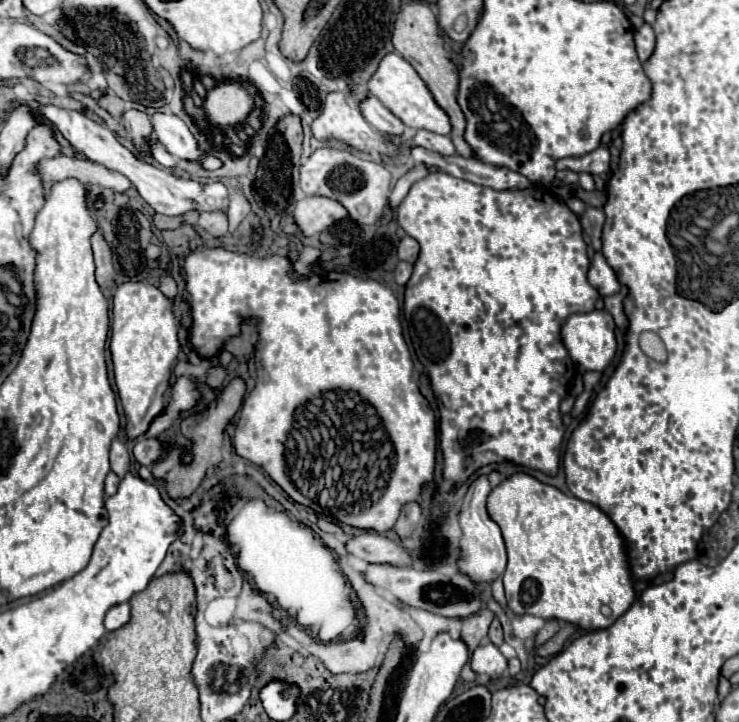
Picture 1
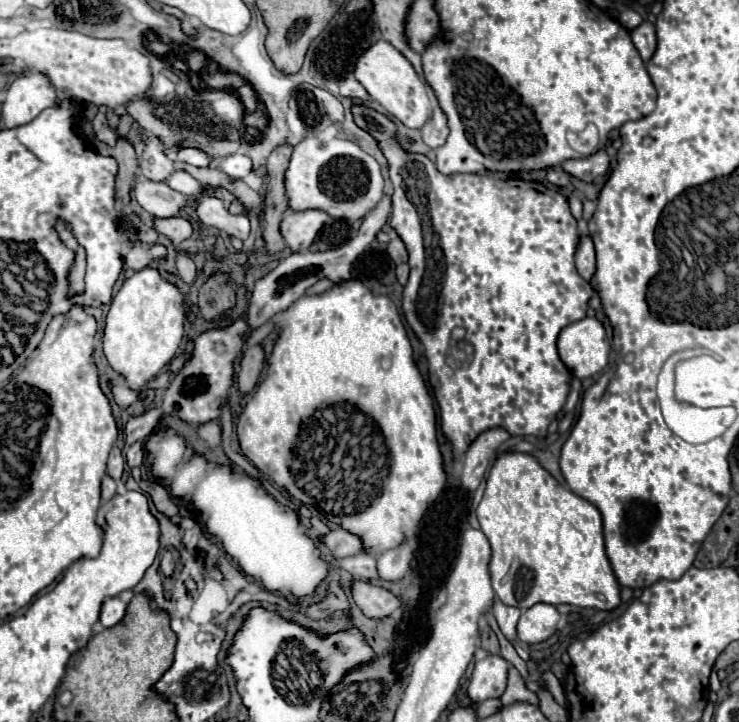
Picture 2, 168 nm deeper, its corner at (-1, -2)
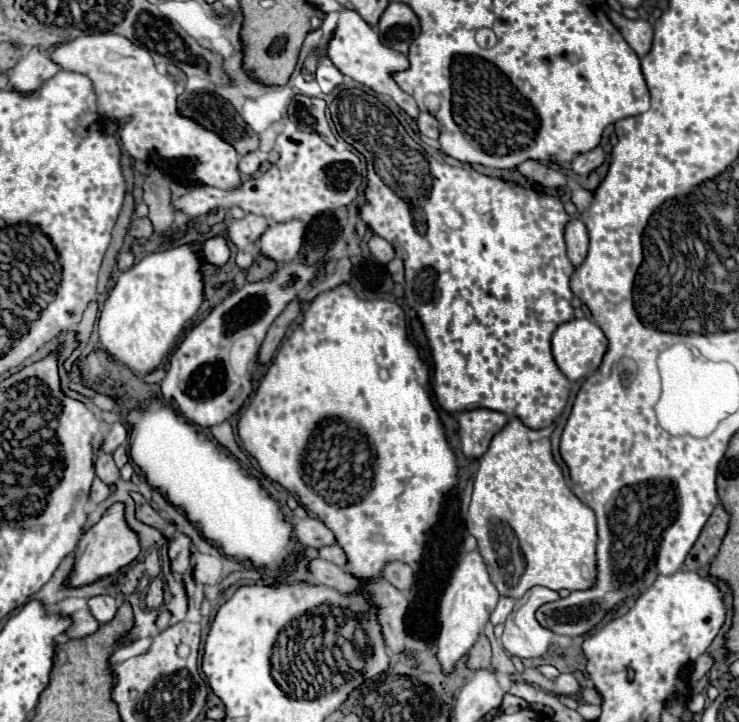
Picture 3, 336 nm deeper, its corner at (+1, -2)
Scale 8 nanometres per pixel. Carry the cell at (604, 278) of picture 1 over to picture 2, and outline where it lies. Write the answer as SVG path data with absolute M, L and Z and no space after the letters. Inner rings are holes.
M581 237L577 253L575 253L575 265L577 265L579 275L585 281L593 279L595 269L597 269L597 259L595 259L595 247L593 247L591 237Z

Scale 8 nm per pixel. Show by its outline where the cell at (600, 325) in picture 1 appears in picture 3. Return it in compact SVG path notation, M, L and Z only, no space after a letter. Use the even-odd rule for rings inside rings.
M571 319L557 327L551 339L555 363L569 381L589 377L601 365L607 337L589 319Z

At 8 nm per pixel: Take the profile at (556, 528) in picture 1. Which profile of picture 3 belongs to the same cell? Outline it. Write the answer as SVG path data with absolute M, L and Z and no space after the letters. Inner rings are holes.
M513 417L491 439L487 453L479 459L473 481L473 497L464 518L467 532L477 539L479 553L487 565L489 577L501 595L519 599L529 587L543 585L549 589L589 589L597 575L597 527L595 513L581 503L563 477L563 469L551 453L551 429L529 429Z

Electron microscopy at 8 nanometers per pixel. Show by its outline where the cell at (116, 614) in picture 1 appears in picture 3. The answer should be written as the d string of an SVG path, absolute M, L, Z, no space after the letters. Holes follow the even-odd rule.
M97 595L97 597L91 597L87 601L89 605L89 611L91 615L99 621L99 623L107 623L109 619L113 619L113 615L117 613L117 603L111 595Z

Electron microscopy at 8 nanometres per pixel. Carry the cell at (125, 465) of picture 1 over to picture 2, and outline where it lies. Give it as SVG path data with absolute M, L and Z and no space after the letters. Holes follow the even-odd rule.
M113 447L107 461L107 475L111 475L115 481L121 481L123 471L125 471L125 457L119 447Z

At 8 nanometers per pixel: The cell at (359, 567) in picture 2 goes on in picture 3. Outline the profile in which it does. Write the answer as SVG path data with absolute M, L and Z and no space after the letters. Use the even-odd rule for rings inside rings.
M327 545L327 547L321 547L319 549L319 557L321 559L327 559L339 567L345 567L345 551L341 551L339 545Z

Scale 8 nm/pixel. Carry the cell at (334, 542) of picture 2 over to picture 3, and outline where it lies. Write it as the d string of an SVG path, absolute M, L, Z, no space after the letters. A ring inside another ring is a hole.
M313 517L297 521L293 533L295 533L299 543L315 547L315 549L319 549L323 545L329 545L329 543L335 543L333 533L319 519L313 519Z

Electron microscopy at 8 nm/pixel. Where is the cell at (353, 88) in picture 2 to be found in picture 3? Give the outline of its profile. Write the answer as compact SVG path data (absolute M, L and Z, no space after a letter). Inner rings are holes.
M319 65L317 71L315 71L315 81L319 83L319 87L321 87L323 93L329 93L329 91L333 91L337 85L343 83L343 75L341 75L341 71L337 71L337 67L333 67L333 65Z

